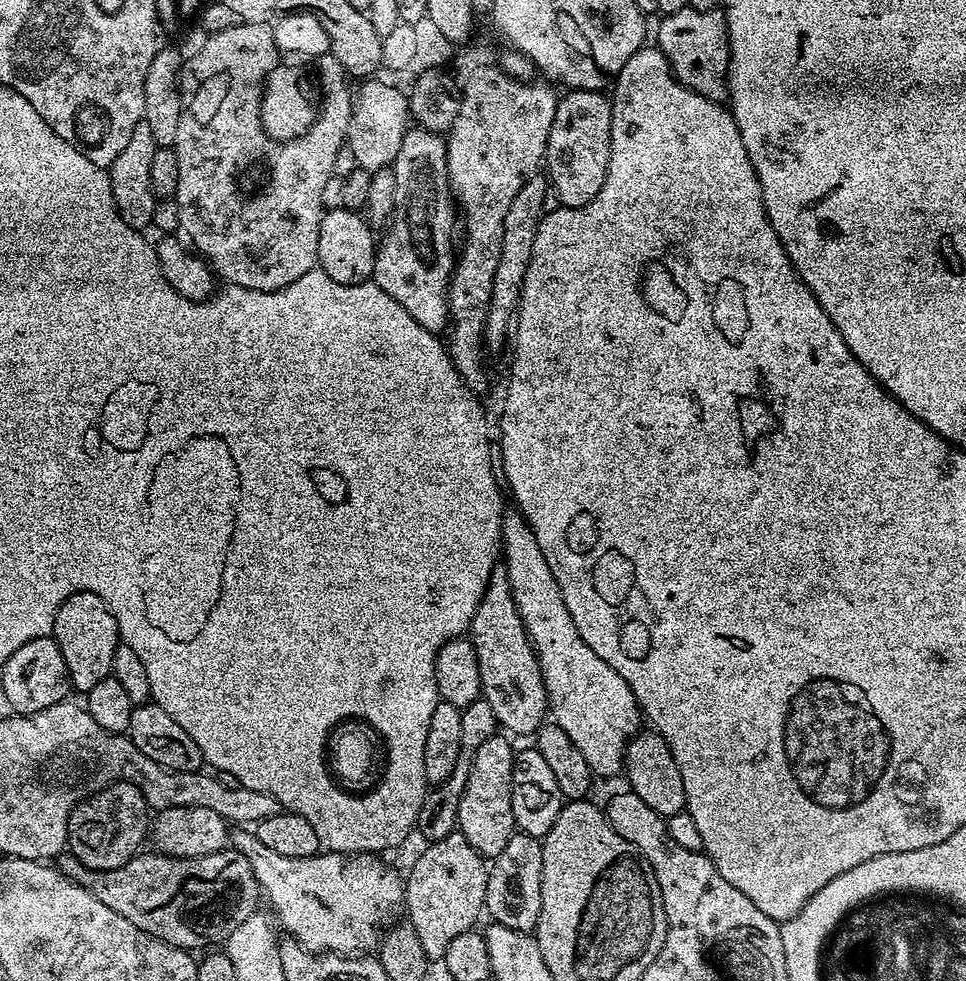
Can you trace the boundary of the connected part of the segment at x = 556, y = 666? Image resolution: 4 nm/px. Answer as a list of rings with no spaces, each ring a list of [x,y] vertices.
[[[518,510],[505,511],[500,531],[502,545],[502,567],[506,570],[510,590],[514,602],[518,606],[518,614],[526,626],[526,634],[530,638],[532,648],[542,670],[542,678],[548,695],[548,711],[551,723],[562,726],[566,730],[570,742],[578,746],[579,752],[586,757],[586,766],[597,777],[621,775],[624,767],[624,756],[628,753],[628,744],[633,736],[642,728],[640,703],[634,698],[630,686],[622,682],[622,674],[618,670],[610,670],[586,642],[582,642],[582,634],[578,634],[578,626],[574,626],[574,618],[570,618],[570,610],[566,610],[566,598],[562,598],[562,590],[558,590],[558,582],[554,582],[554,574],[546,563],[546,554],[542,554],[542,546],[538,546],[538,538],[534,538],[534,530]]]

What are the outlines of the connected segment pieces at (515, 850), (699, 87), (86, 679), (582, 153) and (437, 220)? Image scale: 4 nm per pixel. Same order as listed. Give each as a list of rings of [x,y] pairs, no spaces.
[[[517,830],[506,842],[502,849],[502,854],[498,854],[491,861],[488,869],[488,885],[486,886],[486,905],[487,915],[492,915],[491,919],[502,926],[510,926],[510,930],[519,932],[535,933],[536,923],[542,910],[542,850],[543,843],[535,836],[528,836],[525,832]]]
[[[686,5],[661,20],[656,46],[672,65],[676,80],[711,101],[725,103],[728,99],[729,32],[723,9],[700,11]]]
[[[79,592],[66,598],[56,611],[51,637],[62,650],[62,658],[66,658],[68,678],[75,691],[77,688],[80,694],[87,694],[98,682],[112,675],[114,650],[122,641],[114,614],[110,614],[106,602],[102,602],[98,594]]]
[[[585,88],[568,90],[557,99],[554,110],[554,122],[550,126],[550,138],[544,151],[547,179],[550,186],[558,194],[561,205],[565,208],[581,208],[586,206],[602,190],[602,182],[606,182],[608,159],[612,153],[612,102],[603,91],[591,92]]]
[[[419,126],[409,127],[391,170],[396,176],[396,208],[390,227],[383,233],[385,236],[379,237],[372,280],[400,304],[418,326],[440,334],[450,324],[448,283],[458,255],[454,244],[452,248],[452,239],[458,236],[458,209],[448,184],[445,137]]]

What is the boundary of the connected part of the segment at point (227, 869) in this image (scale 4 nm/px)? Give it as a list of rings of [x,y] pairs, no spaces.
[[[144,850],[130,862],[101,872],[86,867],[77,856],[64,854],[59,857],[58,867],[66,878],[90,890],[98,902],[110,906],[114,914],[134,922],[140,932],[185,950],[223,945],[246,918],[257,915],[260,900],[262,904],[258,878],[250,862],[235,850],[209,856],[166,856]]]

